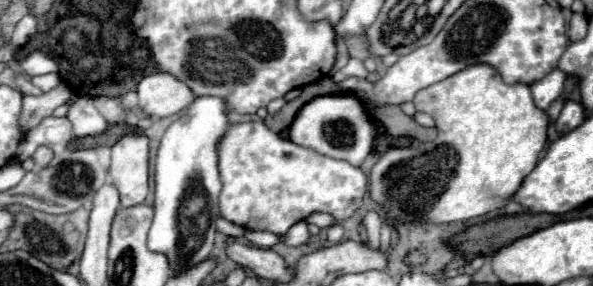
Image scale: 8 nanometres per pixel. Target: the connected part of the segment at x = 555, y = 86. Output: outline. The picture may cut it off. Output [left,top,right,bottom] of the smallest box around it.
[530,69,566,111]

